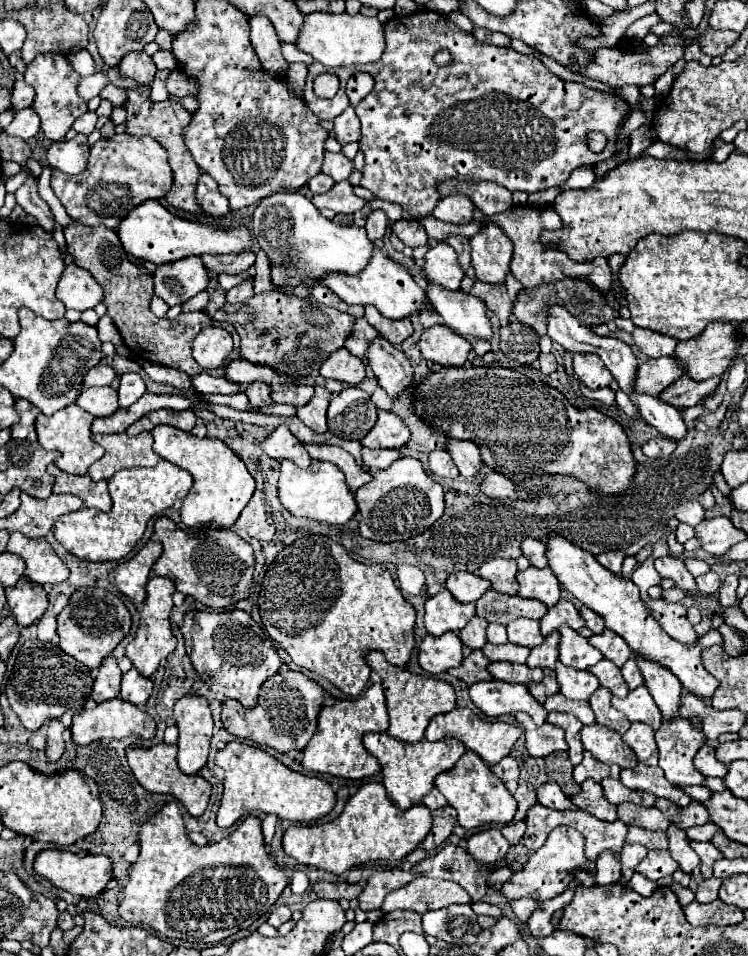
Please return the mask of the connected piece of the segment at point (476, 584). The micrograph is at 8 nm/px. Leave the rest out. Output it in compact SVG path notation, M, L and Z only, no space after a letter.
M456 572L456 574L448 576L446 588L458 602L466 604L466 602L476 602L490 586L488 586L488 582L484 582L484 578L478 578L476 574Z

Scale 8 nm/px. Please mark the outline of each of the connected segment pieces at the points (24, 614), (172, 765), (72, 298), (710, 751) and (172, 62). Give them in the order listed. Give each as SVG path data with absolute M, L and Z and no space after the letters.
M22 578L14 588L6 588L6 602L20 626L34 624L48 608L48 596L42 586Z
M158 744L158 746L152 746L152 748L130 748L126 752L126 758L128 758L128 764L134 772L134 778L148 790L148 792L156 792L156 794L172 794L178 802L184 804L184 808L192 814L192 816L202 816L206 806L208 806L208 800L210 800L210 794L212 794L212 788L210 784L194 774L194 776L188 776L184 774L180 768L178 768L178 762L176 762L176 754L178 754L178 746L168 746L168 744Z
M70 264L66 266L58 282L56 296L64 302L66 308L82 312L100 304L104 300L104 290L90 272L78 268L76 264Z
M708 744L702 746L700 752L694 756L694 766L696 770L700 770L702 776L718 776L718 778L724 778L728 770L728 766L724 766L714 758L714 748Z
M158 50L152 58L154 58L158 70L176 70L176 66L178 66L178 60L174 58L174 54L166 52L166 50Z

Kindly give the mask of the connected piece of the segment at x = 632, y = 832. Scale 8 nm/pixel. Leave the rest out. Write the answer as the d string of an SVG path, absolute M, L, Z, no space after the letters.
M638 826L628 828L628 838L626 842L638 842L644 844L648 850L666 850L668 840L664 832L650 832L650 830L640 830Z

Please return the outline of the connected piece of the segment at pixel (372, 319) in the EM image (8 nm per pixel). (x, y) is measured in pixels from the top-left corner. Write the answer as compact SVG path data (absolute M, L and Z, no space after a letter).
M366 306L366 314L364 318L378 330L378 334L382 338L386 338L390 344L398 346L402 344L408 336L412 336L412 324L410 318L402 318L400 322L388 322L388 318L384 318L374 306Z

